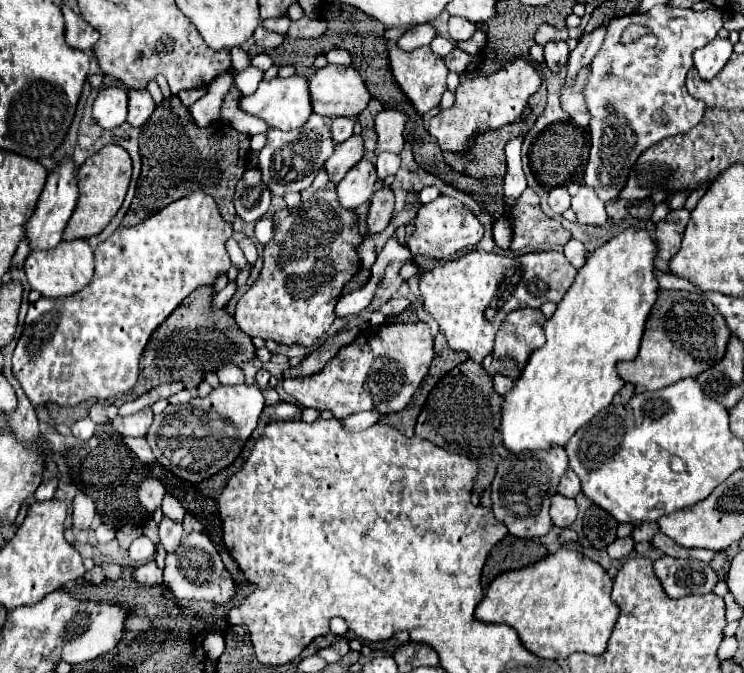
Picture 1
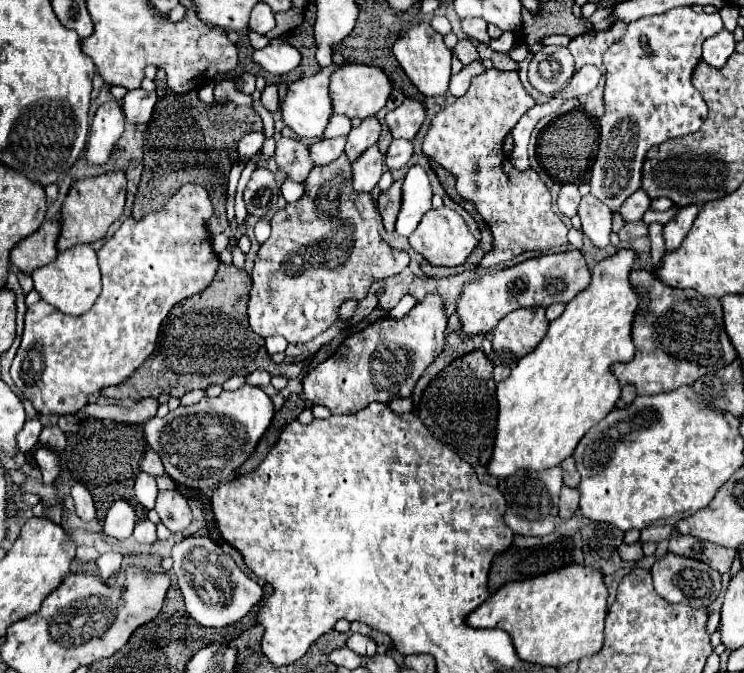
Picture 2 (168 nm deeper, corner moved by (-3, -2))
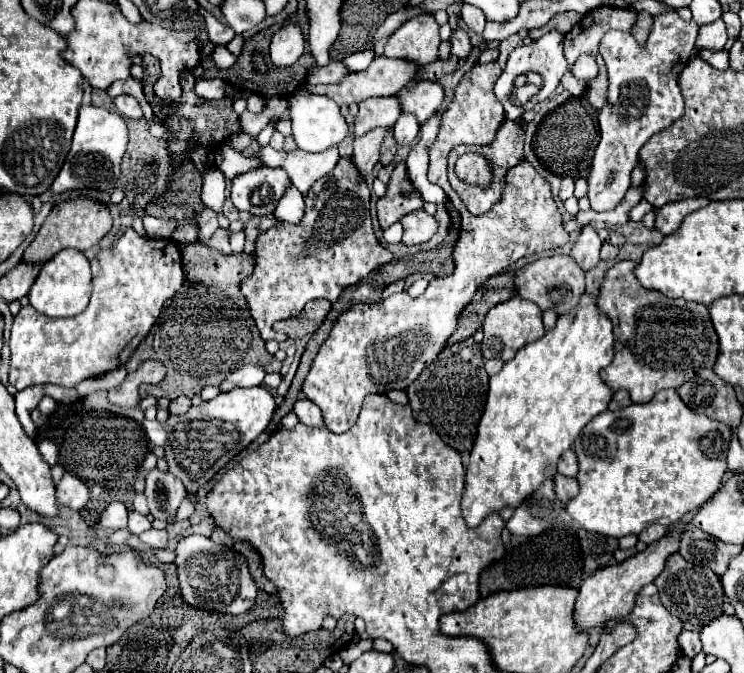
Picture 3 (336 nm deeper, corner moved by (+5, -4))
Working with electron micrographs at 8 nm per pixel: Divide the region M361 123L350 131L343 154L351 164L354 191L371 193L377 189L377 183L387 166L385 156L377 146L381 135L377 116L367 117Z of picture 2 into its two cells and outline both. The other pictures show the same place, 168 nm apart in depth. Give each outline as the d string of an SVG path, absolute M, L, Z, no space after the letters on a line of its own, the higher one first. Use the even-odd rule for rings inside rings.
M377 116L367 117L361 123L361 125L354 127L350 131L343 151L350 164L360 158L360 155L368 147L377 144L378 138L381 135L381 124Z
M377 144L371 145L351 164L354 191L371 193L377 189L377 183L386 170L385 156L378 150Z

